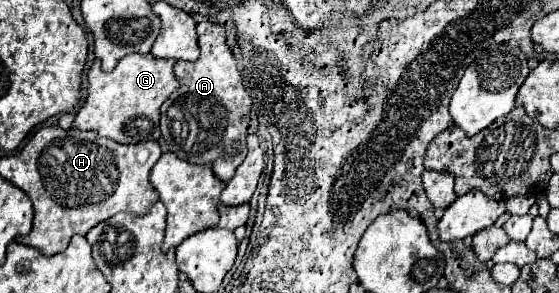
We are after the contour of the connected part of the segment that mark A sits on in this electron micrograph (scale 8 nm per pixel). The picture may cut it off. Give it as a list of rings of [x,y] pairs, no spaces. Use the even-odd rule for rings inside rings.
[[[210,21],[198,23],[198,45],[202,51],[198,61],[177,60],[174,65],[180,87],[162,105],[160,131],[168,149],[180,159],[190,163],[212,163],[214,175],[222,181],[230,181],[246,157],[246,129],[250,125],[252,99],[242,85],[236,59],[226,45],[224,25]],[[204,109],[216,115],[216,123],[200,123],[198,115]]]

